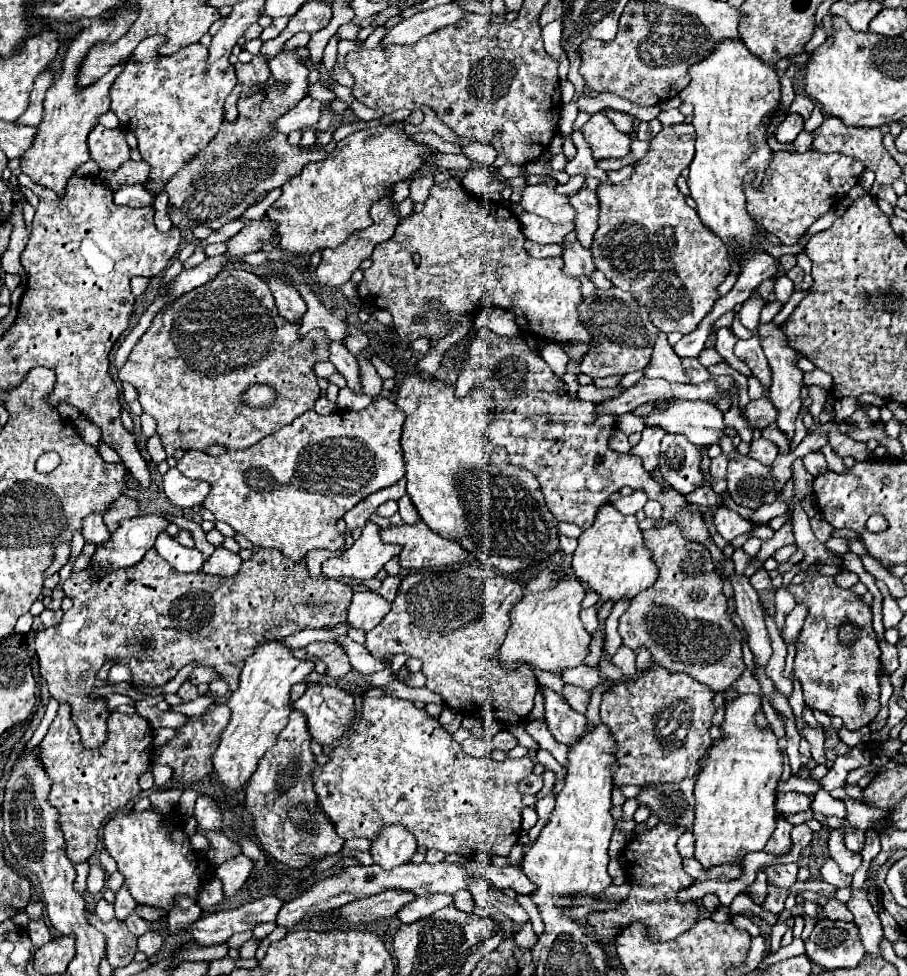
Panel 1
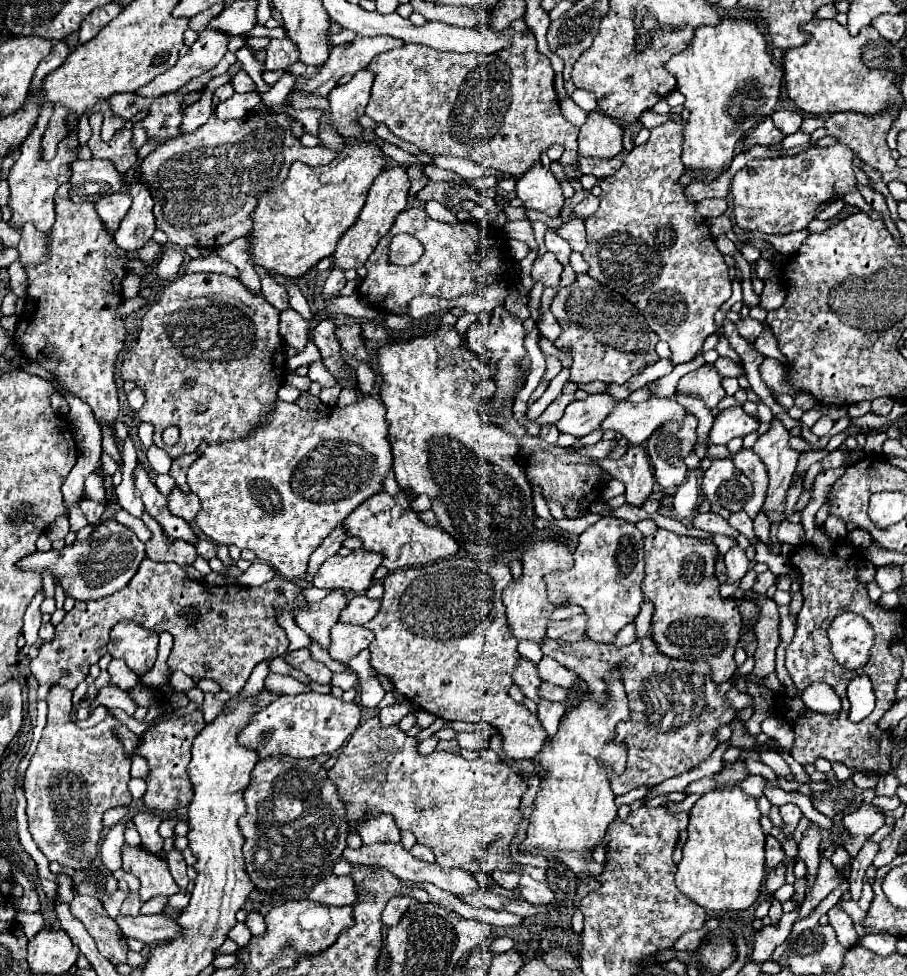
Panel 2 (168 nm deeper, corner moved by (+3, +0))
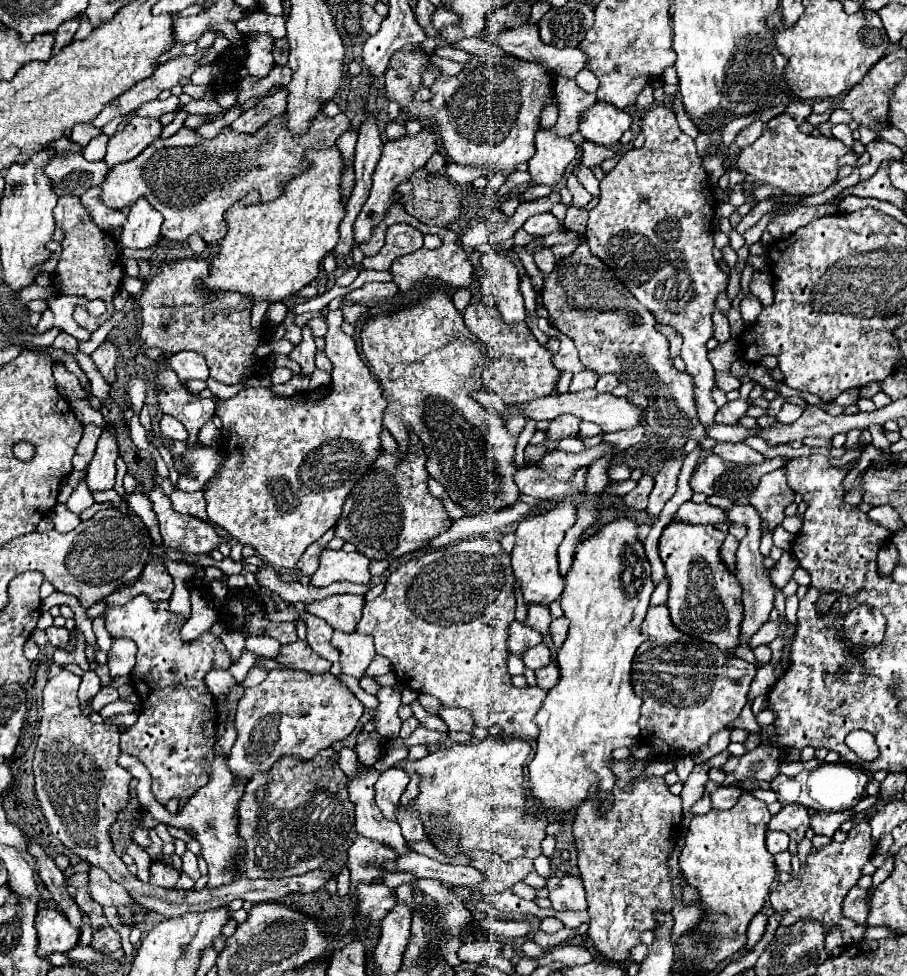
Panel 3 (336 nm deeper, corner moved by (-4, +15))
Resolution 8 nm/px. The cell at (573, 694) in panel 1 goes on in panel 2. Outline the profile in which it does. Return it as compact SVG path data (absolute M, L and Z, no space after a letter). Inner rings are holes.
M543 682L541 688L539 688L539 692L541 692L543 700L551 700L551 702L563 702L567 698L567 690L565 688L549 684L549 682Z

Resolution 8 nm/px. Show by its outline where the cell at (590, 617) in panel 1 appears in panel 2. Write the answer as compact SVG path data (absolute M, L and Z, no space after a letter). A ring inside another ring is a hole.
M585 614L573 616L569 620L559 620L559 622L551 622L549 624L549 638L553 640L561 640L561 642L575 642L575 640L583 640L585 638Z

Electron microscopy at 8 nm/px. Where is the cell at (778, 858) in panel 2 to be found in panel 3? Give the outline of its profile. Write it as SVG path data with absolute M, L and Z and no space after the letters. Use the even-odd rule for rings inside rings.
M768 831L766 833L766 849L776 855L780 851L786 851L788 849L788 841L790 837L786 833L780 833L780 831Z

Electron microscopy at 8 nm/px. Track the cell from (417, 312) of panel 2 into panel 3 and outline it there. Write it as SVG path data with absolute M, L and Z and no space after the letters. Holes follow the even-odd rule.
M304 325L302 327L302 343L296 345L288 357L300 365L300 375L312 375L312 371L316 369L314 355L316 355L316 345L314 345L312 331Z

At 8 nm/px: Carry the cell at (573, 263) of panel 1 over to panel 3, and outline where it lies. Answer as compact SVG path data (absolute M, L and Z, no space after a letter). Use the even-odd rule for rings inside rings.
M552 213L534 215L534 217L530 217L530 219L522 225L522 229L524 229L526 233L534 235L534 237L538 237L538 235L548 235L548 233L552 233L552 231L558 231L558 227L560 227L560 223L558 223L558 219L556 219Z

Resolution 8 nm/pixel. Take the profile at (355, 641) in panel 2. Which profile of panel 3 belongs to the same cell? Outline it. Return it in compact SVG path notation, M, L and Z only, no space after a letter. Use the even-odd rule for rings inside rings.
M334 633L332 635L332 647L340 651L340 667L342 675L352 675L356 679L362 679L368 665L376 657L374 641L368 635L362 633Z

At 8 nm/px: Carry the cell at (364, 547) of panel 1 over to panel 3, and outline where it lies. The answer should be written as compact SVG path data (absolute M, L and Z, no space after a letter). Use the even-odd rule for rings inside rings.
M324 549L320 553L320 567L312 575L312 587L326 587L336 581L350 581L350 583L370 583L372 575L368 571L370 561L362 553L346 553L342 549L330 551Z

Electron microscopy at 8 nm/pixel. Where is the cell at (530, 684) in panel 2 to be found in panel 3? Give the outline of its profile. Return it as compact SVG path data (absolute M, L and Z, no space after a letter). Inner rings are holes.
M514 621L508 627L508 651L510 653L520 655L520 653L524 653L524 649L538 645L538 643L542 643L542 635L536 629L530 629L528 625L524 625L520 621Z

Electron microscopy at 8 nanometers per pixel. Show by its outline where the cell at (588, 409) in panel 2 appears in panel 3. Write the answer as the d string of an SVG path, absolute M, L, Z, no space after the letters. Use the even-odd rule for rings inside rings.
M556 417L554 421L550 421L550 427L546 431L546 441L560 441L564 437L570 437L570 435L576 435L578 433L578 423L576 417Z

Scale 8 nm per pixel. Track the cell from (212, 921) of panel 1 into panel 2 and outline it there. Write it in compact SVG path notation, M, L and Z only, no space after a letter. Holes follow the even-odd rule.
M165 914L117 916L117 924L127 938L137 938L145 944L169 942L175 936L181 936L181 932L183 932L183 928Z

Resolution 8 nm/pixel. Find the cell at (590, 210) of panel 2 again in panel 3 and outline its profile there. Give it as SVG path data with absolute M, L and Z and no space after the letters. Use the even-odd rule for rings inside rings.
M578 165L576 169L576 177L578 177L578 181L580 181L580 185L588 191L588 193L592 193L592 195L598 195L600 193L600 183L598 183L598 179L594 177L594 173L588 169L588 167L584 167L584 165Z

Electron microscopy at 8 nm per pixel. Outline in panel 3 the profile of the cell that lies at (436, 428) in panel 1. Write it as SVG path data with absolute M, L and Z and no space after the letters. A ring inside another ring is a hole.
M436 291L422 297L416 305L402 309L398 313L378 313L362 321L362 351L366 355L366 361L370 363L374 375L378 377L378 383L382 387L386 409L384 409L384 427L392 433L392 437L398 443L398 451L404 453L408 447L408 427L414 429L414 433L424 443L424 453L428 457L426 469L430 477L440 481L450 499L462 505L470 515L476 513L490 513L498 511L502 507L510 507L518 501L518 487L514 483L514 445L516 437L508 435L506 427L500 425L500 421L492 423L488 429L488 409L480 405L478 401L470 399L470 391L480 389L480 375L484 367L484 345L480 345L478 337L472 337L468 329L464 329L462 313L456 311L450 295ZM490 505L490 511L478 511L478 507Z

